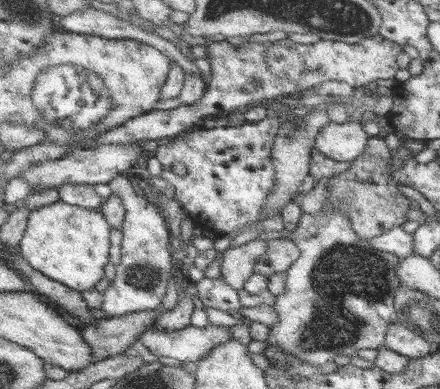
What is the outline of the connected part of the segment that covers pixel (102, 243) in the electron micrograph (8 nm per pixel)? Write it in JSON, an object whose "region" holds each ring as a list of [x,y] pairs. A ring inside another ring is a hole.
{"region":[[[60,200],[33,211],[19,251],[34,269],[85,293],[95,290],[97,283],[107,278],[107,265],[111,264],[111,233],[113,226],[103,211],[84,209]]]}

